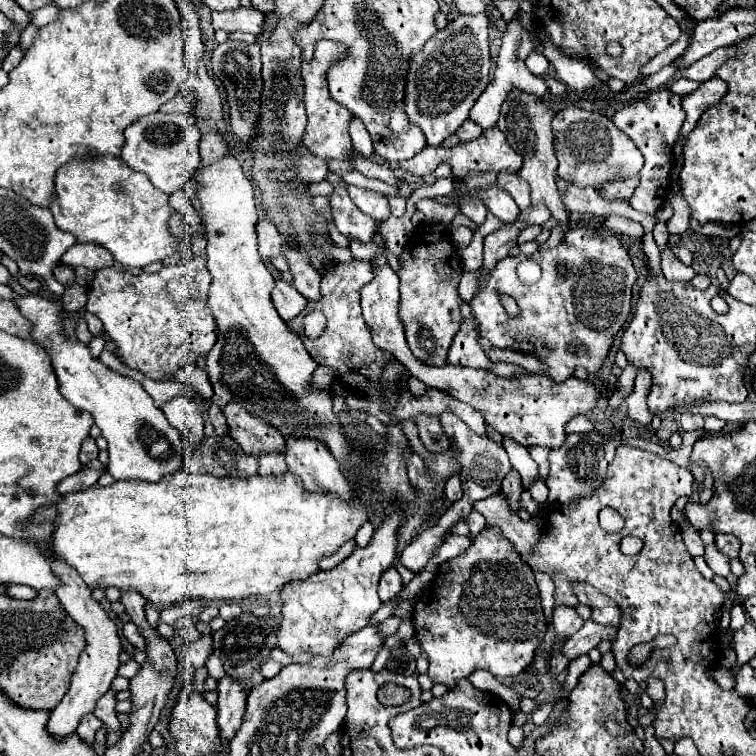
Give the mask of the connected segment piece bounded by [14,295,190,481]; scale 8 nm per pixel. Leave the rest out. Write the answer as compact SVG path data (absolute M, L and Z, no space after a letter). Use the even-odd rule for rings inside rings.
M16 295L14 303L32 325L30 337L34 343L48 351L62 395L74 407L92 413L96 425L102 429L102 437L108 441L110 453L108 473L114 479L160 481L162 475L184 467L184 461L190 455L188 447L182 443L178 431L166 421L164 413L154 405L142 383L106 367L98 357L92 357L88 345L66 339L62 301Z

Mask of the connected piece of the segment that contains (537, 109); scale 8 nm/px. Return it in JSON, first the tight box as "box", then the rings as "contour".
{"box":[496,89,568,231],"contour":[[[512,89],[508,93],[508,99],[502,105],[500,119],[498,119],[496,127],[506,135],[510,147],[516,153],[520,153],[524,159],[524,165],[518,173],[532,187],[532,203],[534,205],[544,203],[550,209],[552,217],[558,219],[558,227],[568,231],[568,213],[562,207],[562,201],[560,201],[560,195],[556,189],[556,177],[554,177],[554,173],[556,173],[556,151],[554,151],[554,143],[552,143],[554,135],[550,129],[552,119],[554,119],[554,111],[550,107],[546,107],[540,97],[524,93],[520,89]]]}

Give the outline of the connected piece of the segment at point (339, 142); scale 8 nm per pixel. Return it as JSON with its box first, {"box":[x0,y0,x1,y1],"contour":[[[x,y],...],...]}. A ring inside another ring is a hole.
{"box":[302,41,352,161],"contour":[[[320,41],[316,43],[316,51],[310,63],[302,63],[302,79],[304,79],[304,109],[308,115],[308,123],[306,123],[306,131],[304,131],[304,139],[302,143],[320,159],[328,161],[328,159],[342,159],[346,161],[352,155],[352,141],[348,135],[348,123],[352,119],[352,113],[346,107],[340,107],[340,103],[336,103],[330,93],[328,93],[328,81],[326,81],[326,73],[328,67],[332,67],[332,63],[336,63],[344,58],[347,53],[346,45],[342,43],[332,43],[332,41]]]}

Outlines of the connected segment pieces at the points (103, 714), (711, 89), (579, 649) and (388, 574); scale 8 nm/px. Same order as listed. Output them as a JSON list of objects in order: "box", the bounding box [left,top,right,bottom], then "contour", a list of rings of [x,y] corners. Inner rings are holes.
[{"box":[94,691,122,745],"contour":[[[108,691],[108,693],[102,695],[102,699],[98,699],[98,705],[94,709],[94,715],[108,727],[108,741],[106,741],[106,745],[114,745],[122,737],[122,733],[118,731],[120,729],[120,721],[116,717],[114,705],[116,705],[116,693]]]},{"box":[680,77,728,139],"contour":[[[712,77],[712,79],[708,79],[708,81],[704,81],[696,91],[688,93],[688,95],[682,99],[684,111],[686,111],[686,121],[684,121],[682,129],[680,129],[680,139],[686,139],[686,137],[692,133],[692,129],[696,127],[700,115],[702,115],[708,107],[720,103],[720,99],[722,99],[722,95],[724,95],[726,89],[728,89],[728,87],[726,87],[726,83],[724,83],[722,79]]]},{"box":[564,619,616,659],"contour":[[[588,619],[584,627],[564,643],[564,653],[570,659],[574,659],[580,653],[588,653],[600,641],[612,641],[614,637],[616,637],[616,627],[602,627],[600,623]]]},{"box":[378,567,402,601],"contour":[[[390,567],[388,571],[384,571],[384,575],[380,577],[380,587],[378,587],[378,595],[382,601],[392,599],[398,591],[402,589],[402,577],[396,571],[396,567]]]}]

